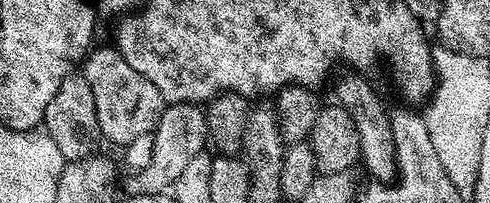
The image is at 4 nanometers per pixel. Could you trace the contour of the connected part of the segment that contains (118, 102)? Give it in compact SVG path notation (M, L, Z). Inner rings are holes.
M115 48L89 52L82 65L82 75L94 91L94 111L98 111L100 136L105 142L113 141L126 147L138 139L138 135L155 130L166 108L164 97L158 87L154 87L150 79L138 75L138 71L134 71L134 67L130 67Z

